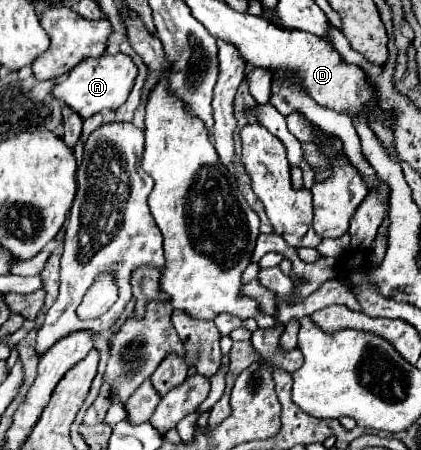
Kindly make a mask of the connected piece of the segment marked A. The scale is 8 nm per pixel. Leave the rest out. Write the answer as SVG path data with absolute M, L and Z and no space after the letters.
M105 53L97 59L85 59L77 67L73 67L73 71L69 71L69 77L63 83L59 83L53 93L65 105L69 105L75 113L79 113L83 119L87 119L103 109L109 109L109 111L119 109L127 101L127 97L135 85L135 77L137 77L137 67L129 55Z

